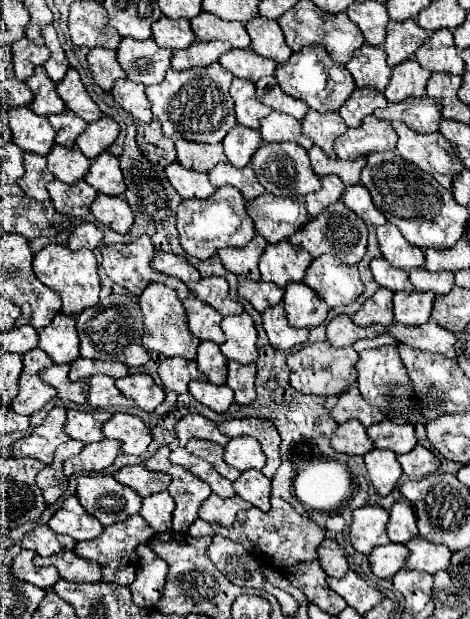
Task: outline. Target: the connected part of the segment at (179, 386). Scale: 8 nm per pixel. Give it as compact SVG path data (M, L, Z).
M165 358L159 364L159 378L165 388L175 392L187 392L187 384L191 380L207 380L203 372L199 372L197 362L183 358Z

